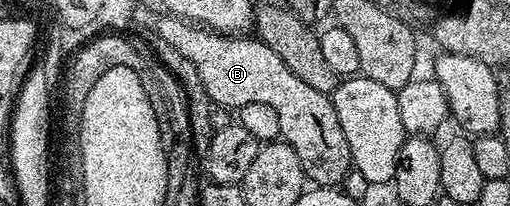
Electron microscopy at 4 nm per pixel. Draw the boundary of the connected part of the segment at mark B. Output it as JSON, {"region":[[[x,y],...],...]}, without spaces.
{"region":[[[163,16],[156,21],[157,36],[172,43],[191,60],[193,72],[197,73],[215,106],[268,103],[268,107],[276,111],[276,119],[280,119],[281,140],[296,151],[296,159],[300,159],[307,182],[318,187],[343,184],[352,170],[350,148],[348,139],[344,139],[344,131],[340,131],[334,102],[327,94],[316,91],[316,87],[308,87],[304,79],[296,79],[296,75],[288,71],[284,59],[263,41],[234,41],[238,39],[230,35],[211,35],[180,17]]]}

